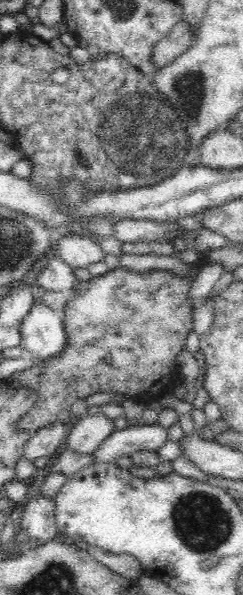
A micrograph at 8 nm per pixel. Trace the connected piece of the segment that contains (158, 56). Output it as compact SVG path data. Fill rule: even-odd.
M179 21L171 32L153 47L149 59L155 65L155 72L183 54L191 46L191 40L193 40L193 33L189 23Z

